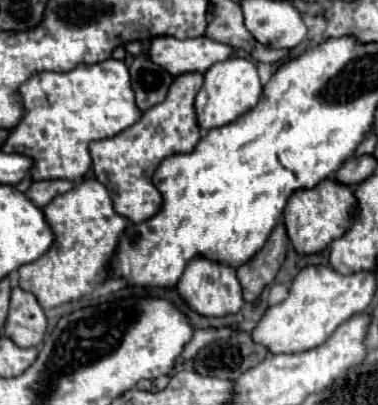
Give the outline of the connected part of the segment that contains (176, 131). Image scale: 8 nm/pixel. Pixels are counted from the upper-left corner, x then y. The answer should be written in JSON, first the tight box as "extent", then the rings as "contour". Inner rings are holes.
{"extent":[89,73,203,223],"contour":[[[203,73],[177,75],[169,87],[169,95],[165,97],[165,101],[145,111],[133,127],[125,129],[115,137],[93,141],[89,145],[97,181],[101,181],[107,187],[113,199],[113,209],[131,223],[141,223],[159,211],[161,195],[155,189],[155,185],[151,185],[151,175],[157,169],[157,165],[173,153],[193,151],[193,147],[201,139],[201,131],[197,127],[193,109],[193,99],[201,85]]]}

